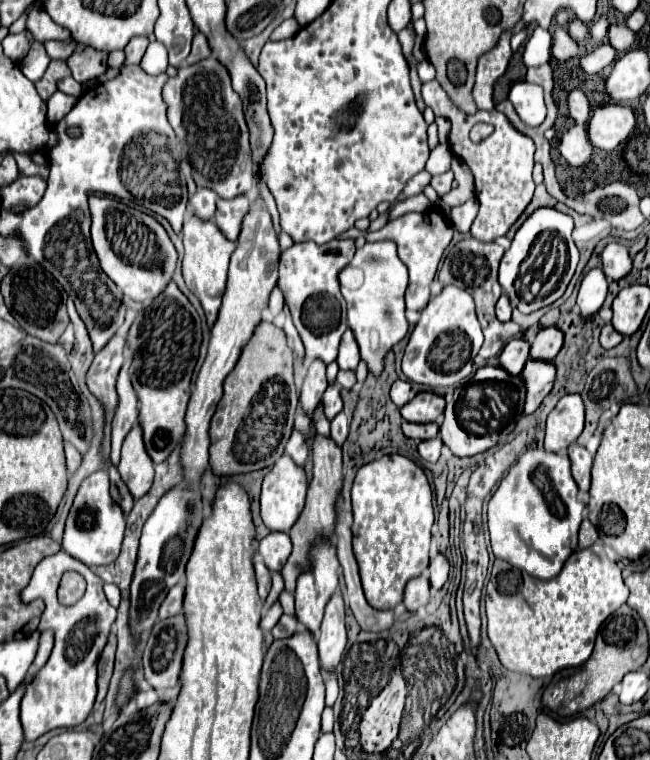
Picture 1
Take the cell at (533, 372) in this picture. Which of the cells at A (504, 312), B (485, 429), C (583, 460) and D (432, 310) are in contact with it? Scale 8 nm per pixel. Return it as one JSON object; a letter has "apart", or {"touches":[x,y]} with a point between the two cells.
{"A":"apart","B":{"touches":[526,392]},"C":"apart","D":"apart"}

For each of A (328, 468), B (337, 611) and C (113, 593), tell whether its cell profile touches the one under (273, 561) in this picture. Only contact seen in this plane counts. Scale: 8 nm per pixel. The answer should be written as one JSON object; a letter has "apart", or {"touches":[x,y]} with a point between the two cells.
{"A":{"touches":[290,551]},"B":"apart","C":"apart"}

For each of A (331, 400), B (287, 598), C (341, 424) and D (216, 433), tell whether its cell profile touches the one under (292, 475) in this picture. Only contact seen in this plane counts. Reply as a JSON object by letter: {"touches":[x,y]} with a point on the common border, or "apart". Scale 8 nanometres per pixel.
{"A":"apart","B":"apart","C":"apart","D":{"touches":[276,460]}}

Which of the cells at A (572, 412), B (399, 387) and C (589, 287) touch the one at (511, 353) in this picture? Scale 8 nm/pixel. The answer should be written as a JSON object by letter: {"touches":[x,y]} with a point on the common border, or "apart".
{"A":"apart","B":"apart","C":"apart"}

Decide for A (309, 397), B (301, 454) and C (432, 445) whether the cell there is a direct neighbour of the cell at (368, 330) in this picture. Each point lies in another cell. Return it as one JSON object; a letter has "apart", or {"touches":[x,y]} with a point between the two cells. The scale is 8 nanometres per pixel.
{"A":"apart","B":"apart","C":"apart"}

